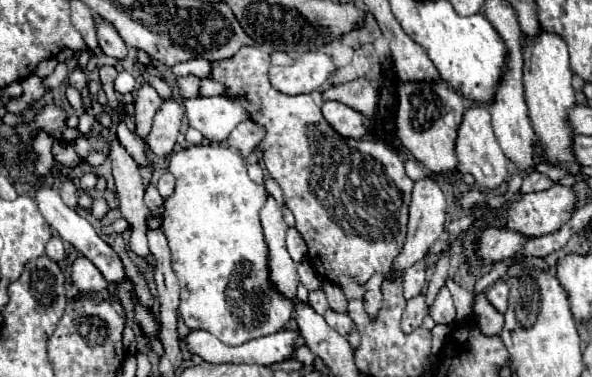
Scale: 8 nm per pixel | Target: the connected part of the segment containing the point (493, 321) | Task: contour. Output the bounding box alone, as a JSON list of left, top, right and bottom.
[473,291,503,335]

